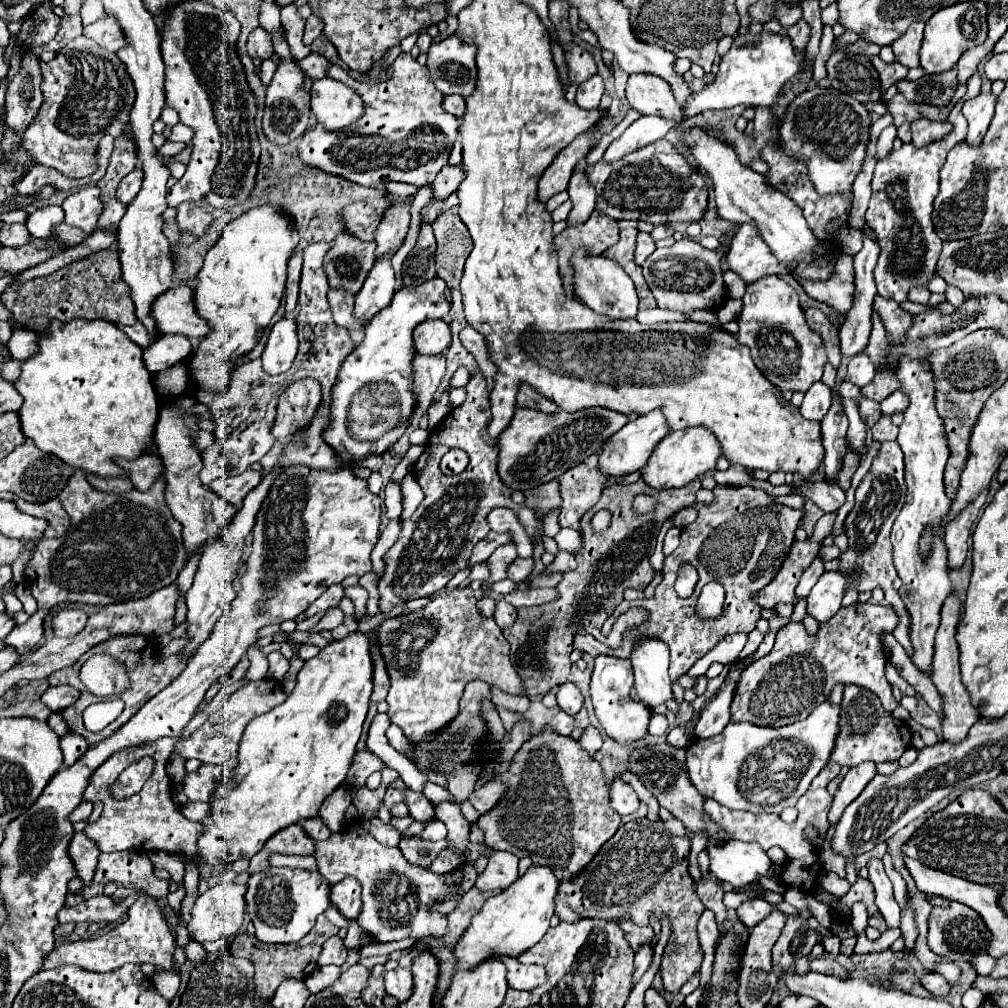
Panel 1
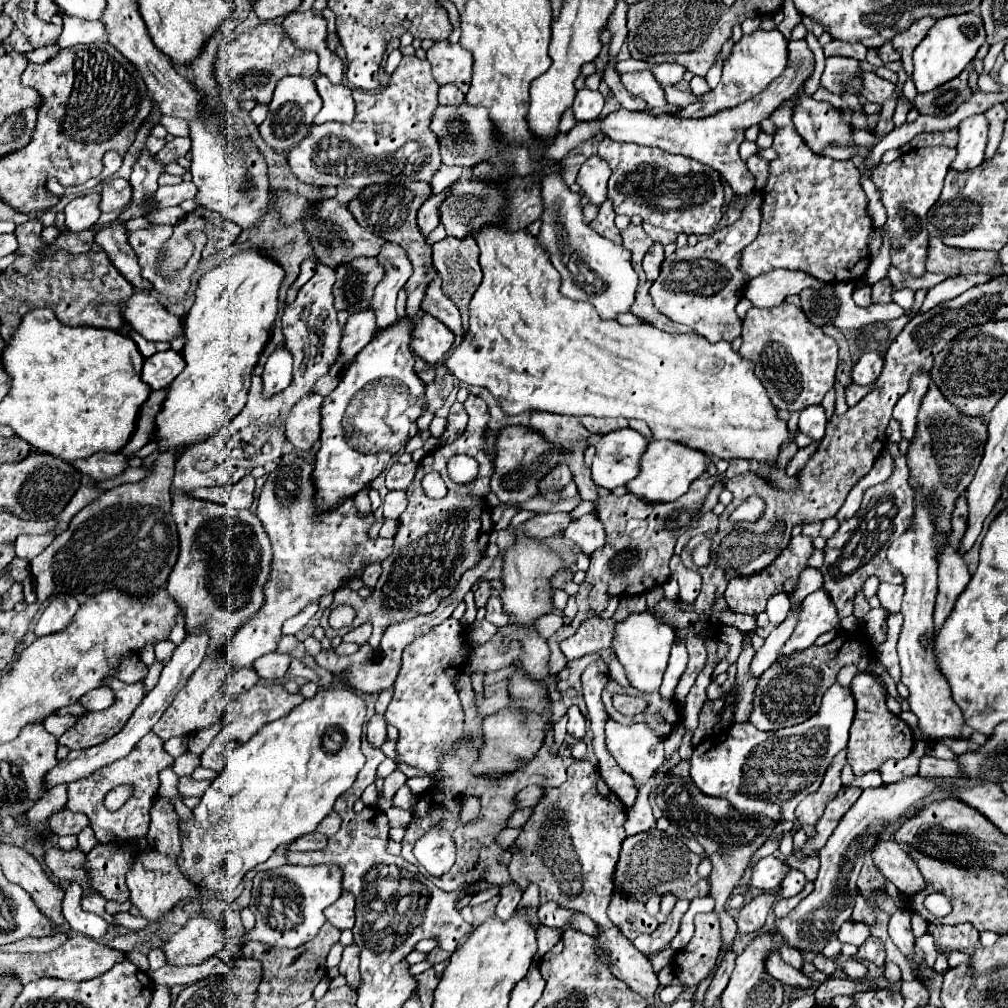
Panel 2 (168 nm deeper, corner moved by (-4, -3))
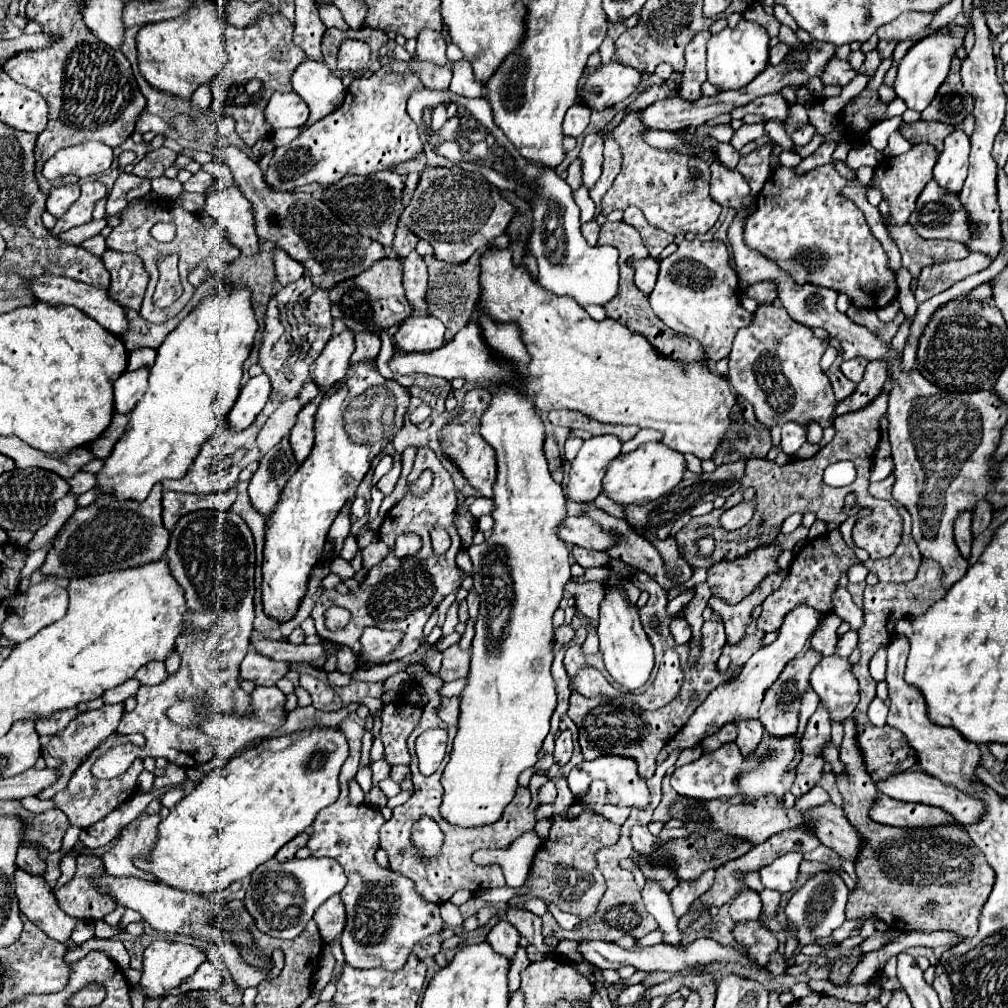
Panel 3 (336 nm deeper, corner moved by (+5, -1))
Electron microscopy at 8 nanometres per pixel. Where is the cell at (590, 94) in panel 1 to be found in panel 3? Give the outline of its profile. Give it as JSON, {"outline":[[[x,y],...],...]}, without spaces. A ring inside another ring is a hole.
{"outline":[[[575,99],[571,109],[565,113],[563,131],[571,137],[579,137],[589,125],[589,117],[591,117],[591,109],[585,109],[585,105],[581,105],[581,101]]]}

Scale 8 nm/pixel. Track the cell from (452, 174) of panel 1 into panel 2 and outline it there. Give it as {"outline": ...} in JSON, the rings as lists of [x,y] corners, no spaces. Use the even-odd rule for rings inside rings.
{"outline":[[[448,189],[438,193],[438,195],[432,195],[420,209],[418,209],[418,217],[416,217],[416,223],[418,223],[418,229],[422,231],[424,237],[428,237],[438,225],[440,225],[440,215],[438,215],[438,207],[440,203],[448,197]]]}

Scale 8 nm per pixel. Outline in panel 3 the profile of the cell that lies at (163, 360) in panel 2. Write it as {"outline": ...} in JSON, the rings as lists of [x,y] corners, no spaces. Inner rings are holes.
{"outline":[[[149,365],[137,369],[137,371],[127,371],[123,373],[115,383],[115,413],[129,413],[137,401],[143,397],[145,389],[149,387]]]}

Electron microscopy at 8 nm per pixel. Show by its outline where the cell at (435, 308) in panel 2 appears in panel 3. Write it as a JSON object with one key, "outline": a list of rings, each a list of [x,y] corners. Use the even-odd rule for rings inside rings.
{"outline":[[[411,251],[403,263],[403,287],[413,311],[419,315],[429,315],[429,307],[425,305],[427,265],[417,251]]]}

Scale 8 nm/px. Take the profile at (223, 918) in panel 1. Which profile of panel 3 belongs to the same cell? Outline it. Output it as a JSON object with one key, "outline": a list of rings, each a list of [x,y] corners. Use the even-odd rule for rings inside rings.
{"outline":[[[151,941],[143,953],[143,975],[139,983],[147,997],[165,997],[169,989],[193,975],[205,959],[205,953],[189,943]]]}

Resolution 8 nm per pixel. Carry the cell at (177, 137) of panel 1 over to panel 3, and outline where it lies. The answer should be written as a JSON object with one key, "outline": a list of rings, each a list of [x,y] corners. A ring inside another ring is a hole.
{"outline":[[[159,147],[151,153],[145,155],[145,159],[141,159],[135,167],[133,167],[133,175],[139,175],[139,177],[147,177],[147,179],[153,179],[153,177],[161,177],[165,173],[165,169],[169,169],[177,159],[177,153],[167,149],[167,147]]]}

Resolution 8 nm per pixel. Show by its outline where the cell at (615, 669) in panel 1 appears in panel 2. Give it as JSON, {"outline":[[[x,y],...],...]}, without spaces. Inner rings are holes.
{"outline":[[[606,721],[606,749],[616,759],[620,769],[634,779],[636,789],[646,785],[648,779],[654,775],[654,771],[664,761],[664,745],[658,739],[658,735],[654,735],[652,729],[646,727],[646,723],[622,725],[618,721]]]}

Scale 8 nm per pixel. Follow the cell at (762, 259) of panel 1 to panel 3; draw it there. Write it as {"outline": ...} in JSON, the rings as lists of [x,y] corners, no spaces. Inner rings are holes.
{"outline":[[[821,165],[807,173],[797,173],[795,167],[775,167],[769,181],[765,181],[761,193],[757,195],[757,211],[747,217],[747,223],[743,227],[745,245],[775,261],[797,283],[823,285],[847,293],[857,307],[879,309],[897,295],[895,273],[889,269],[887,253],[873,237],[863,211],[853,201],[843,197],[841,189],[845,185],[847,181],[835,171],[833,165]]]}

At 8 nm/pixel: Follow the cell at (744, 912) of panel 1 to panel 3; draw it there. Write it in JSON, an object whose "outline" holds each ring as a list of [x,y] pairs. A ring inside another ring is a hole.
{"outline":[[[741,891],[729,907],[729,915],[733,921],[753,921],[761,915],[761,897],[757,891]]]}

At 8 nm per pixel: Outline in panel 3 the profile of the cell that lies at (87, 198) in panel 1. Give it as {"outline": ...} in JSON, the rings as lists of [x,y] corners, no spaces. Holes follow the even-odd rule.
{"outline":[[[65,185],[53,189],[51,195],[47,197],[47,211],[55,217],[61,217],[69,211],[69,207],[77,201],[77,197],[79,197],[79,185]]]}

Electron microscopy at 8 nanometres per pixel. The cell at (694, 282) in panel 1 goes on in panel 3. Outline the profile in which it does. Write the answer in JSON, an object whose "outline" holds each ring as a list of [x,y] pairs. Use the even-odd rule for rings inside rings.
{"outline":[[[699,239],[683,241],[675,253],[661,259],[659,277],[649,295],[653,313],[673,331],[697,339],[701,343],[701,347],[705,349],[705,355],[715,363],[731,353],[731,343],[733,343],[737,329],[749,325],[749,319],[751,319],[751,313],[739,305],[739,295],[741,295],[739,277],[731,269],[729,259],[731,259],[729,249],[727,249],[725,241],[721,241],[721,239],[717,239],[717,241],[715,239],[713,241],[699,241]]]}

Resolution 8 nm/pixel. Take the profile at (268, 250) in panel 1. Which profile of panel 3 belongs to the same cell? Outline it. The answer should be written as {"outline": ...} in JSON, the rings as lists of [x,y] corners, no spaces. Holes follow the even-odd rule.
{"outline":[[[219,287],[195,305],[157,349],[149,389],[131,411],[125,435],[97,473],[97,485],[105,493],[117,499],[143,501],[155,483],[187,473],[201,445],[221,427],[225,417],[225,423],[235,429],[245,429],[255,421],[271,393],[269,377],[263,373],[249,379],[241,389],[243,363],[251,355],[257,331],[249,289],[237,293],[237,289]]]}

